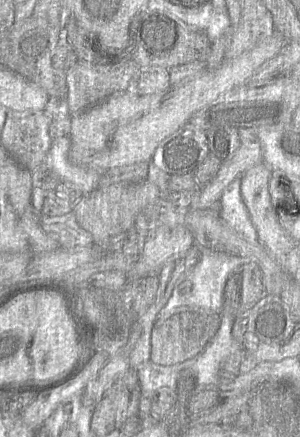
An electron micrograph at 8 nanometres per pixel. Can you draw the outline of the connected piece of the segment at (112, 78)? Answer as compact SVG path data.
M131 59L114 66L93 66L76 62L66 71L67 95L65 97L70 117L79 114L101 102L115 93L127 90L130 80L138 72L139 66Z

